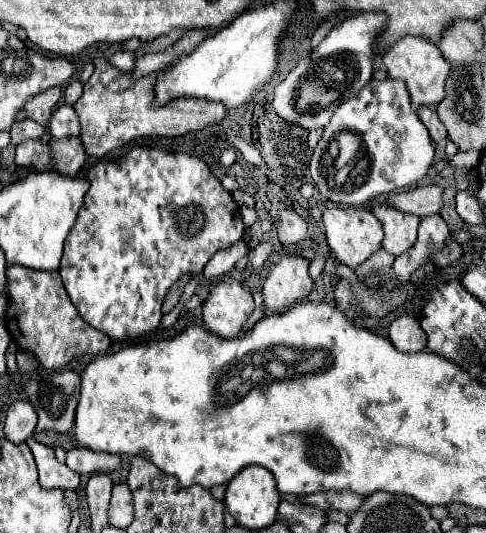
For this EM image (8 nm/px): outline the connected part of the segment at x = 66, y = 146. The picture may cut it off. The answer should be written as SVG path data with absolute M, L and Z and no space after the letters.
M79 136L51 140L49 142L55 158L55 170L63 172L65 176L77 176L87 160L87 152L83 148L83 142Z

